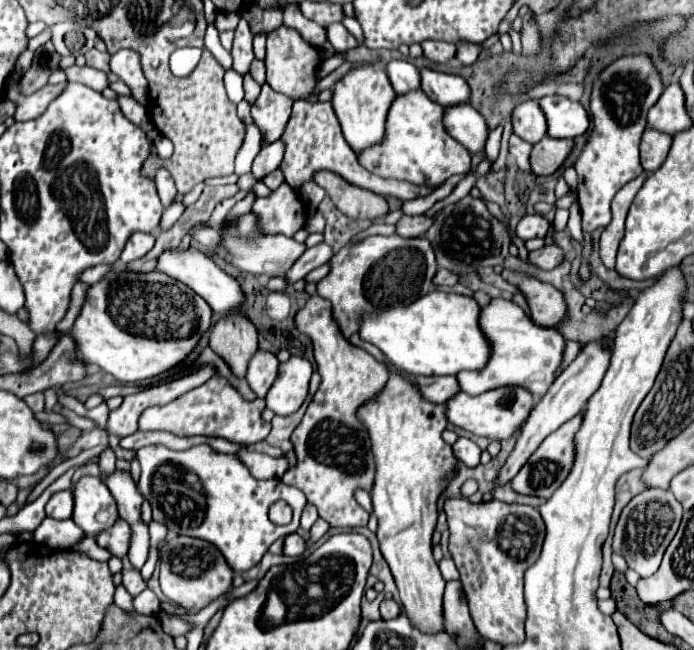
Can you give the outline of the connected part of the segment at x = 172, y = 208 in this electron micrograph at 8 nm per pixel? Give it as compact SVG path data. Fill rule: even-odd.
M174 202L174 204L170 204L170 206L164 210L164 214L162 214L162 220L160 220L160 232L170 230L170 228L174 226L174 222L182 216L182 212L184 212L182 202Z

